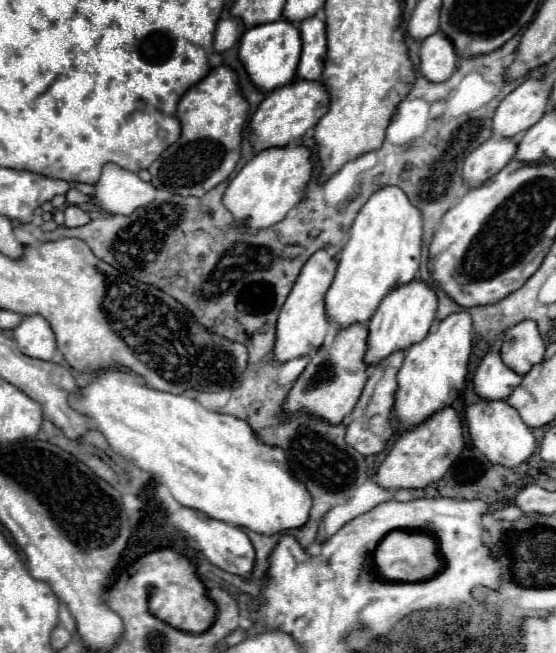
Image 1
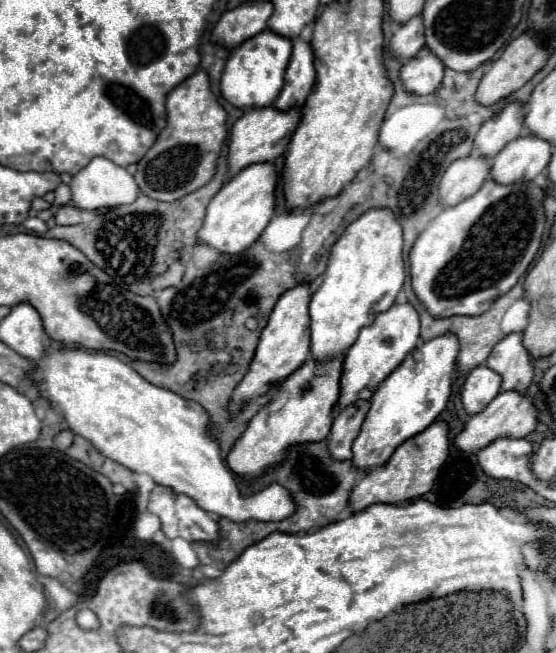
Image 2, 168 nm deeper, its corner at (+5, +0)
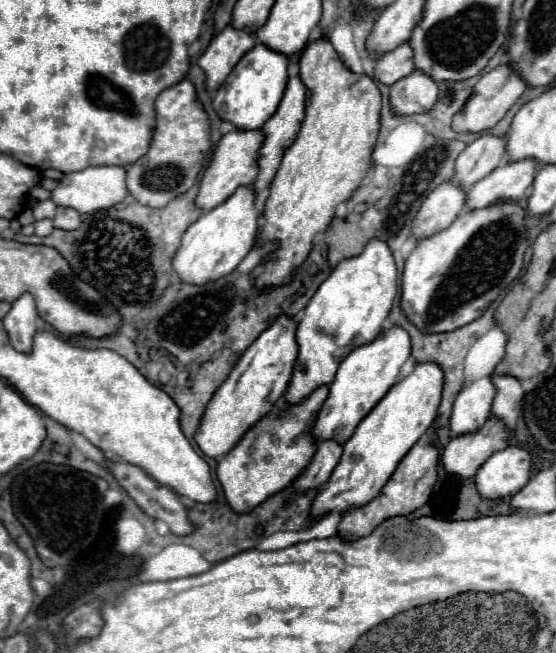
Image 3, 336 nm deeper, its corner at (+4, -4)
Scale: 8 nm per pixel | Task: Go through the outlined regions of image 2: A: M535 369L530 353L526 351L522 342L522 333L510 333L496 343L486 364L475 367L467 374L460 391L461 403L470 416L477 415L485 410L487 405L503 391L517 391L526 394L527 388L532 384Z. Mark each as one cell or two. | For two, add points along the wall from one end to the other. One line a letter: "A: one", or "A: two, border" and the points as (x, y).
A: two, border (485, 365), (492, 368), (500, 376), (501, 391)

